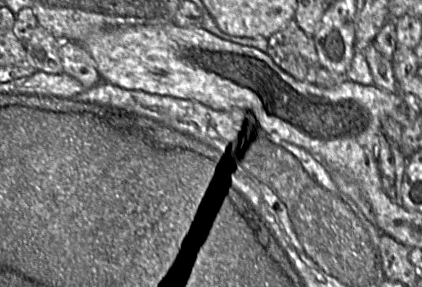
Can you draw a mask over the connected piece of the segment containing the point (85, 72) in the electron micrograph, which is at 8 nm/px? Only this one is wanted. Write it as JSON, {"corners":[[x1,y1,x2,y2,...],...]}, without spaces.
{"corners":[[61,42,59,51,63,73,78,80,86,89,102,81,92,57,81,44]]}

